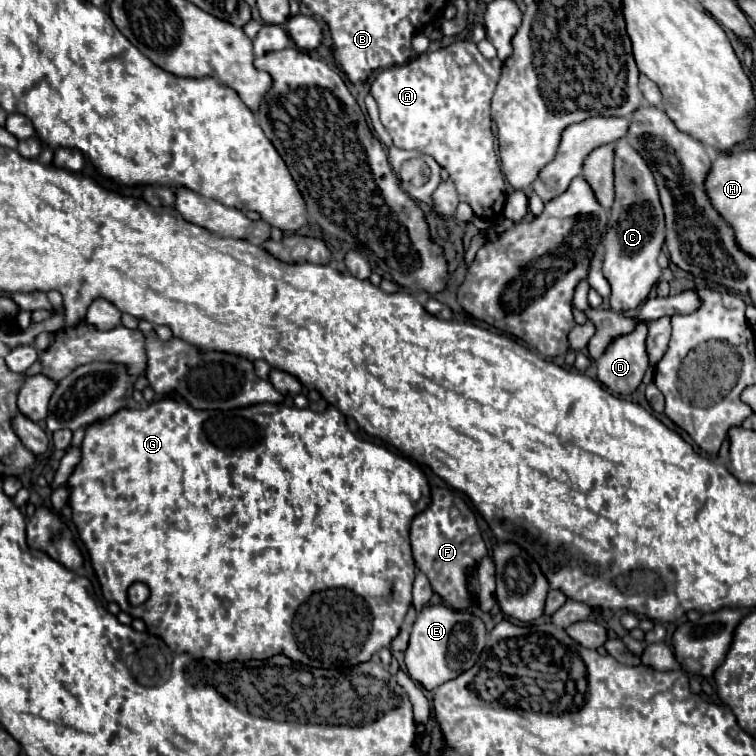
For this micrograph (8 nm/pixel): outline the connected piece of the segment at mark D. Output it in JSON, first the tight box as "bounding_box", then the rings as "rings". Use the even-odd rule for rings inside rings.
{"bounding_box":[595,323,649,395],"rings":[[[641,323],[633,333],[615,339],[607,351],[595,361],[597,379],[615,393],[631,395],[641,385],[641,379],[649,367],[645,351],[647,327]]]}

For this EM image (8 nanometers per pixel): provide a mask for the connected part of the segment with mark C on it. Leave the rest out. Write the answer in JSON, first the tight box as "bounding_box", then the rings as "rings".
{"bounding_box":[601,139,665,311],"rings":[[[627,139],[615,143],[615,203],[607,227],[601,271],[613,289],[611,309],[631,311],[649,297],[653,285],[657,285],[661,277],[657,257],[665,241],[665,221],[655,179],[643,157],[627,143]]]}

